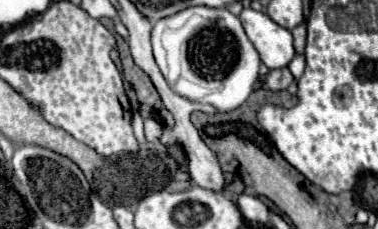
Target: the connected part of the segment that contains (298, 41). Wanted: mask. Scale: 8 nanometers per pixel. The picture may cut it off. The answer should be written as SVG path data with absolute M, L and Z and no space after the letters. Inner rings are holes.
M303 21L303 23L299 23L299 27L295 27L293 31L293 37L295 37L295 51L297 53L303 53L303 49L305 49L305 39L307 39L307 23Z

